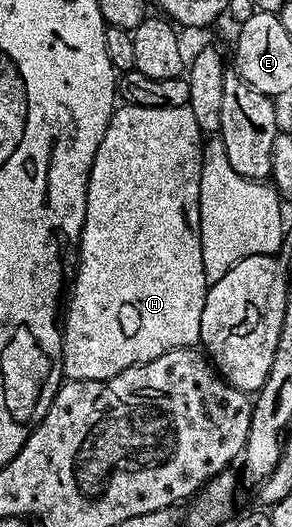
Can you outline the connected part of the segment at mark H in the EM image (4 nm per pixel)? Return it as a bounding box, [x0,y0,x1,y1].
[61,104,207,380]

